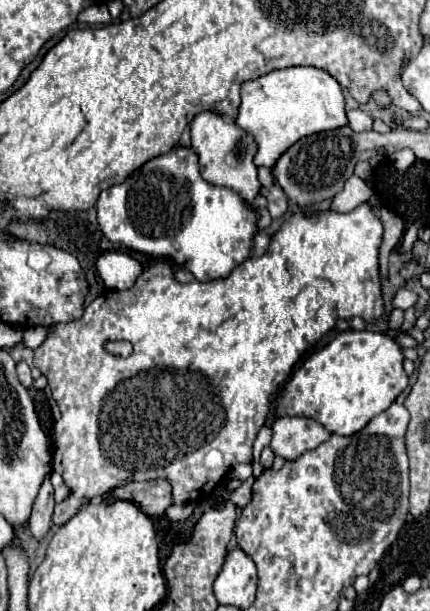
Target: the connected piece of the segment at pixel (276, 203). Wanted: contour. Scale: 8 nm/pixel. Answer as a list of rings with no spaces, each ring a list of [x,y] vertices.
[[[276,184],[268,192],[268,212],[270,212],[272,220],[280,220],[288,212],[288,198],[286,198],[284,190],[280,190],[280,186],[276,186]]]

